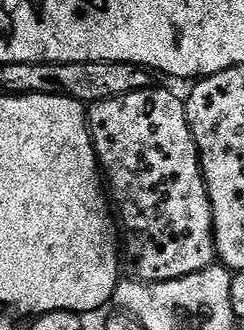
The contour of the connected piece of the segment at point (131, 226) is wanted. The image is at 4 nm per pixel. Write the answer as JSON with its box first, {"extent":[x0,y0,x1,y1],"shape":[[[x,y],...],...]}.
{"extent":[87,86,217,284],"shape":[[[150,86],[123,98],[99,102],[87,112],[97,163],[107,181],[115,216],[123,233],[123,268],[132,279],[142,284],[187,278],[187,274],[214,267],[217,260],[213,211],[201,173],[201,159],[185,117],[184,99],[157,87]]]}

